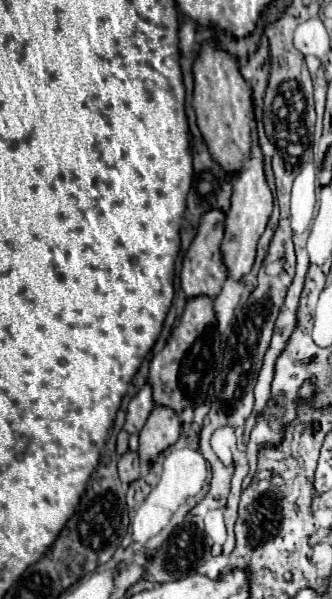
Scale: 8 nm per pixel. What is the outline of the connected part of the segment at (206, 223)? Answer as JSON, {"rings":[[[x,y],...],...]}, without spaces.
{"rings":[[[218,206],[204,212],[204,216],[200,218],[196,238],[192,240],[188,252],[184,254],[180,280],[182,280],[182,288],[184,288],[188,298],[194,298],[198,294],[208,294],[208,296],[216,298],[224,280],[226,280],[228,270],[226,270],[226,264],[224,264],[222,252],[220,252],[220,244],[222,244],[222,238],[224,238],[224,216],[226,216],[226,212]]]}

